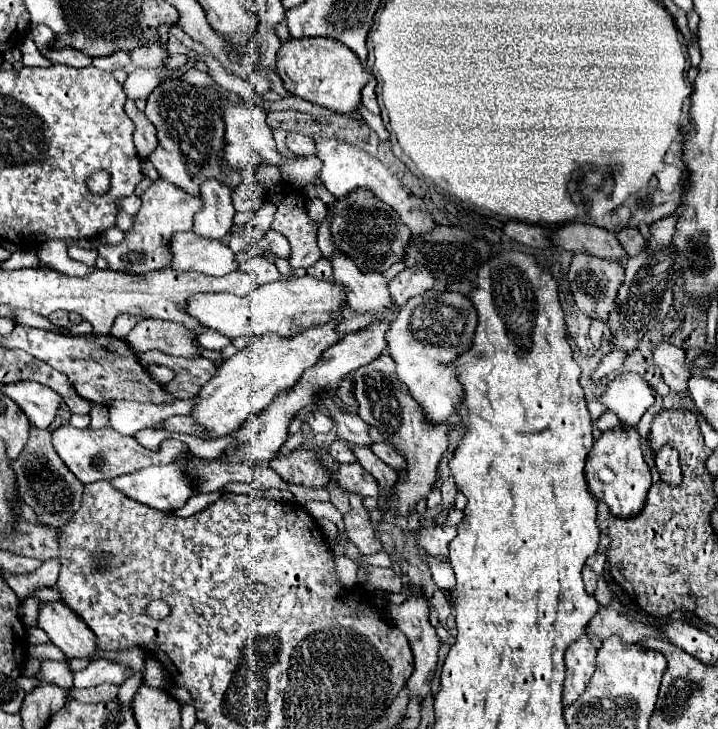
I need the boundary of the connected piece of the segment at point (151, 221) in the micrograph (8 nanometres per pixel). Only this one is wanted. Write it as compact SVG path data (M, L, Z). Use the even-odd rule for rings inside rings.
M155 179L151 187L141 195L137 225L133 225L133 229L125 235L121 243L97 245L97 253L109 263L109 269L115 269L115 271L145 273L145 271L163 269L165 265L169 265L167 245L171 235L177 231L191 231L193 217L201 209L201 205L203 205L201 197L189 197L189 193L181 193L181 189L177 189L175 185Z

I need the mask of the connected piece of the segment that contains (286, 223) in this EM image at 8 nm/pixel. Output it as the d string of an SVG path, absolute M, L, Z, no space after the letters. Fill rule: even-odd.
M291 191L277 207L273 229L287 237L291 245L289 263L293 269L307 269L321 257L321 251L317 247L317 229L307 211L297 207Z

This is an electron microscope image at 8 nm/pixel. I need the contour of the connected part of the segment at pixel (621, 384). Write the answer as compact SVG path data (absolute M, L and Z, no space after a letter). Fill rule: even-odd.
M635 373L615 375L605 383L605 393L599 397L599 403L613 411L625 427L635 427L653 401L653 389Z

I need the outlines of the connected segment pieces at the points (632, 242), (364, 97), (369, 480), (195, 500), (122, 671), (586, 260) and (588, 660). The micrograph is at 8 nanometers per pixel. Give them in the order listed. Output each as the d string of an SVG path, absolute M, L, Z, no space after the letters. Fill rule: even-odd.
M621 229L617 233L617 239L621 241L621 245L625 247L629 257L633 257L645 249L645 237L637 229Z
M371 75L369 83L363 87L361 91L361 103L375 115L379 115L379 105L377 105L377 97L375 97L375 77Z
M339 463L337 465L337 479L345 483L345 489L359 493L363 497L377 497L377 481L373 481L373 475L361 469L359 463Z
M219 490L209 494L195 495L187 501L185 506L174 511L174 514L179 517L191 516L214 503L221 497L221 494L222 491Z
M95 659L89 663L87 669L77 671L73 675L73 685L75 687L95 687L101 683L123 685L131 675L133 675L133 669L129 669L127 665L121 665L109 659Z
M575 253L569 273L567 273L567 279L569 279L571 295L577 303L577 307L589 319L597 319L597 321L605 323L605 317L609 317L609 313L613 309L617 309L617 289L621 287L621 281L623 281L623 265L621 263L609 261L609 259L599 259L599 257L589 257L585 253Z
M581 637L577 643L573 643L565 653L565 665L567 665L567 679L565 679L565 697L563 705L571 705L577 701L577 697L583 693L585 685L589 683L593 671L595 671L595 653L597 649L589 641L589 637Z

